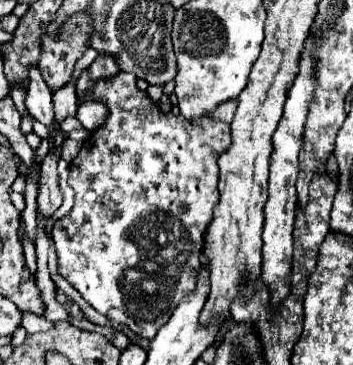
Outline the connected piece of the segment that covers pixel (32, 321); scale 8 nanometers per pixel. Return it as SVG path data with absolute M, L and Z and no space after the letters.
M25 311L23 313L23 327L27 329L27 333L31 335L31 333L37 333L37 331L47 331L49 327L53 327L54 322L47 321L45 317L41 317L41 315L35 315L35 313L29 313L29 311Z

